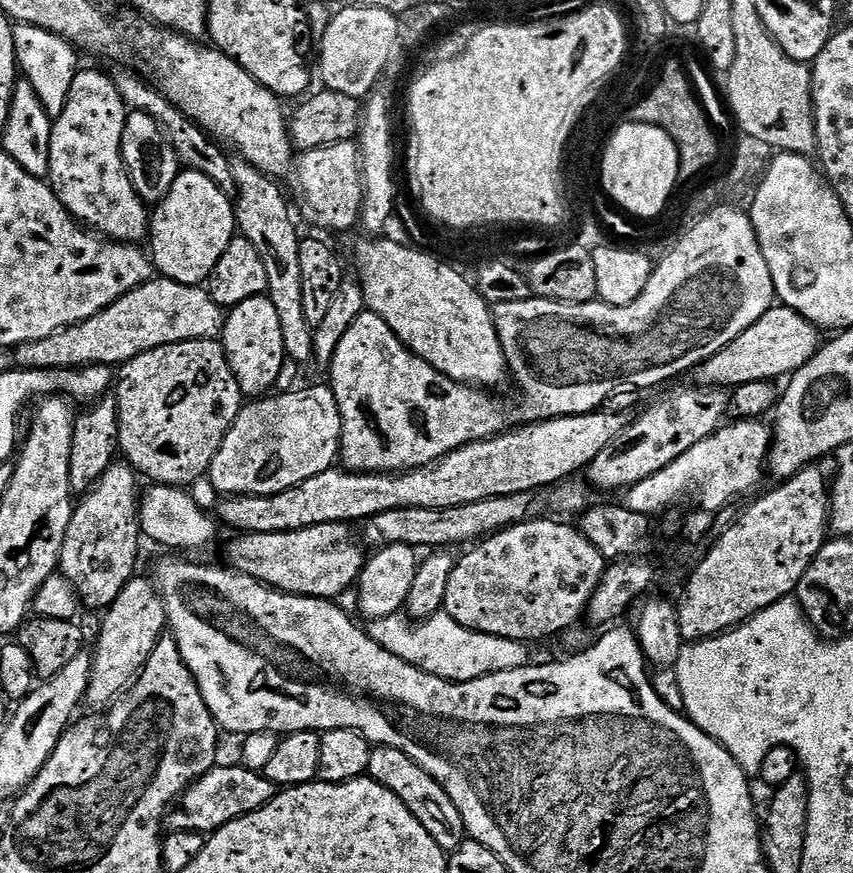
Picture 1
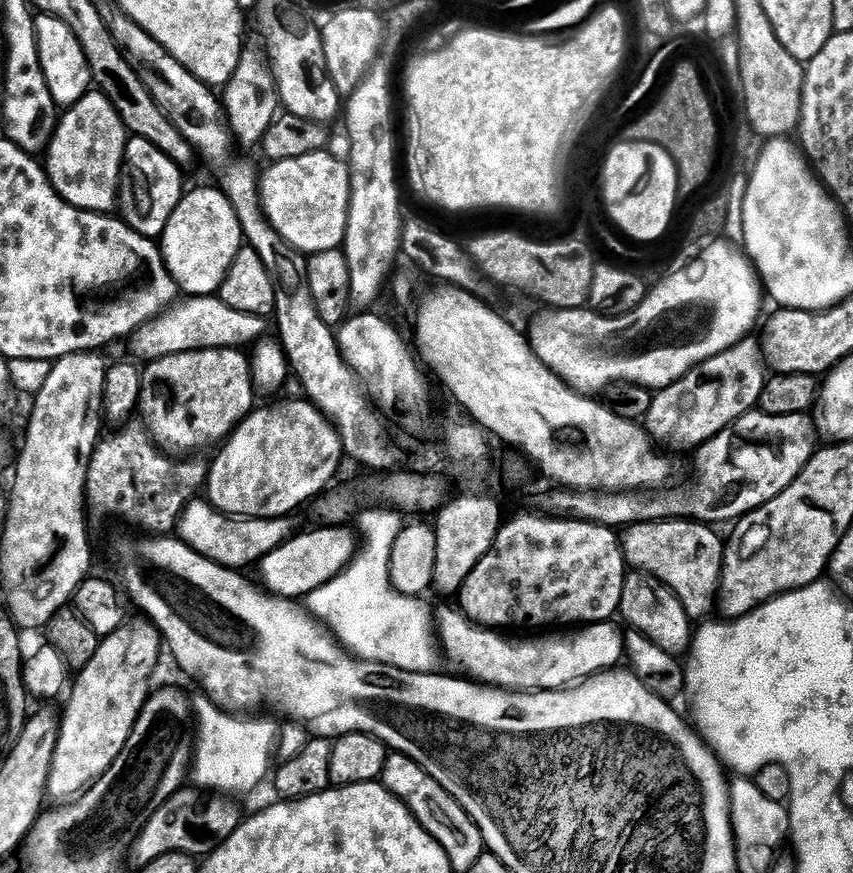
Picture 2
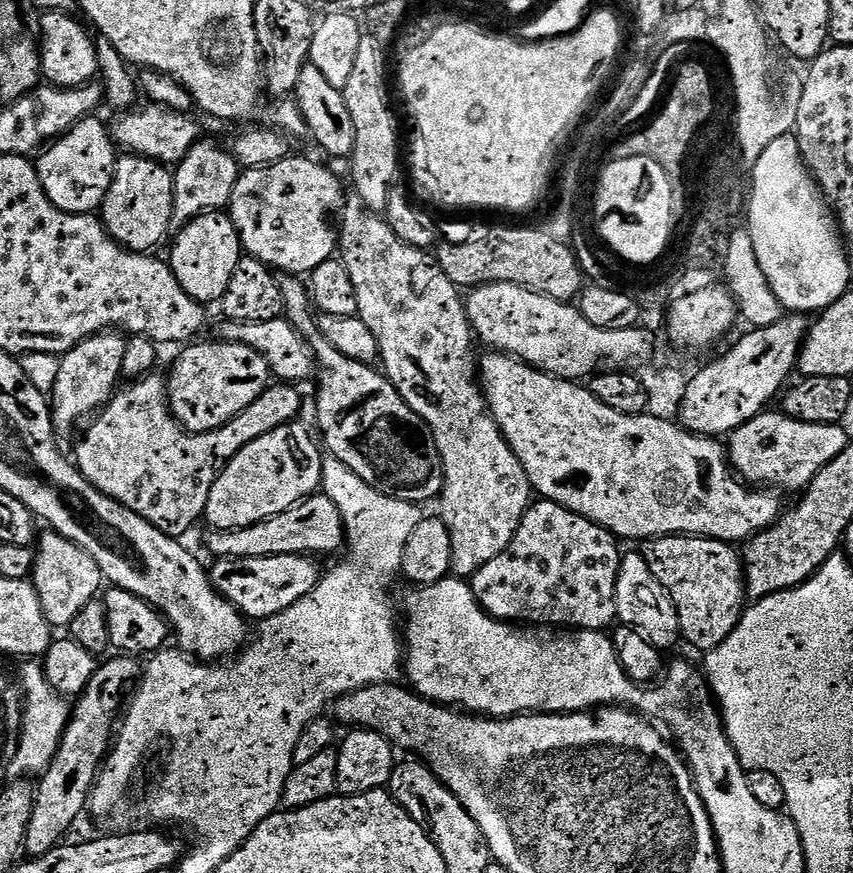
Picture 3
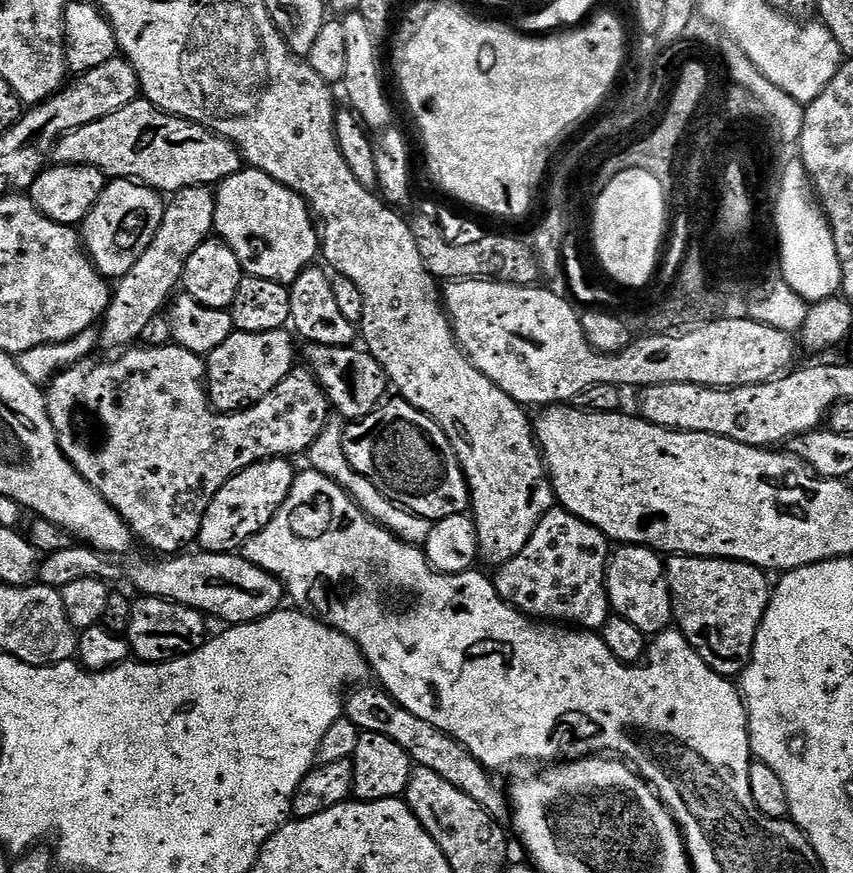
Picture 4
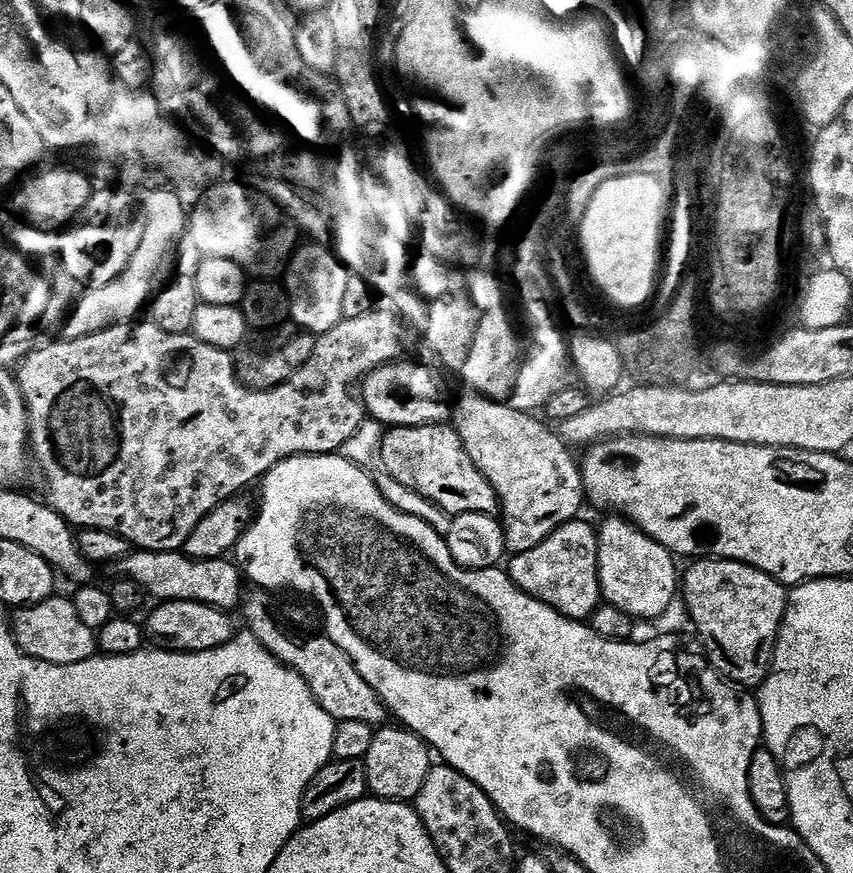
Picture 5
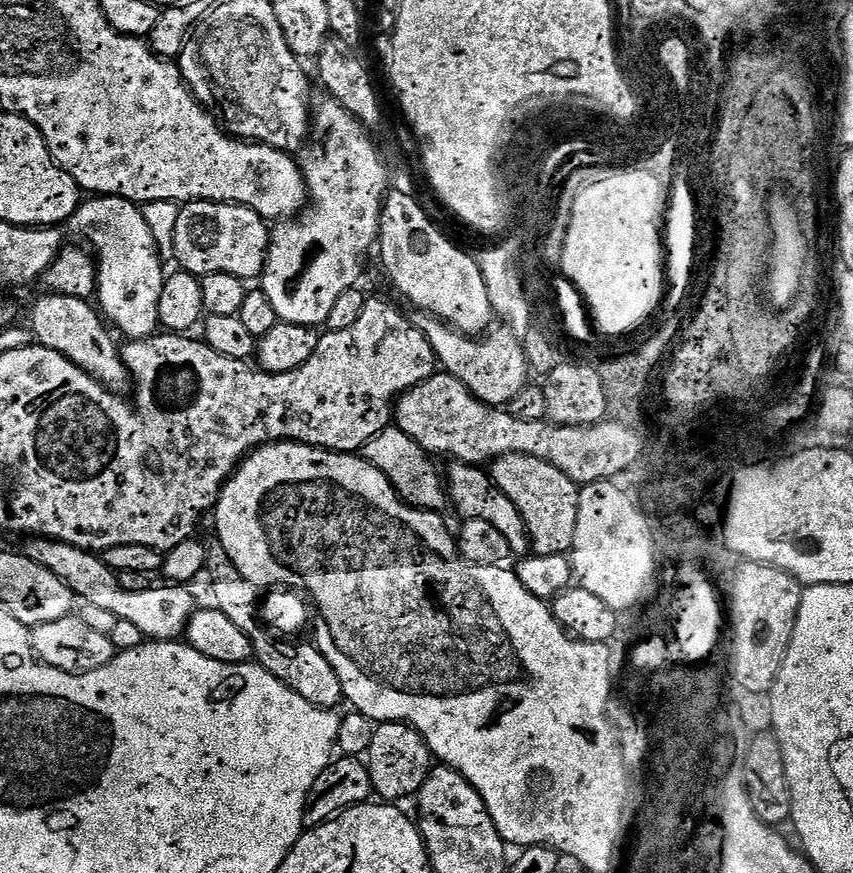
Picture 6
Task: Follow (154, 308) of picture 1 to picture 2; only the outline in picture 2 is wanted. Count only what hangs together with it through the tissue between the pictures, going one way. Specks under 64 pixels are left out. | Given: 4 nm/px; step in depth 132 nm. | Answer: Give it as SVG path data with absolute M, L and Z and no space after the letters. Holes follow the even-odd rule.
M219 295L188 296L185 301L185 304L173 303L131 334L132 352L138 359L151 362L174 354L197 352L207 348L240 350L245 347L243 344L251 345L261 335L261 317L242 314L242 310L226 306L226 302L222 302Z

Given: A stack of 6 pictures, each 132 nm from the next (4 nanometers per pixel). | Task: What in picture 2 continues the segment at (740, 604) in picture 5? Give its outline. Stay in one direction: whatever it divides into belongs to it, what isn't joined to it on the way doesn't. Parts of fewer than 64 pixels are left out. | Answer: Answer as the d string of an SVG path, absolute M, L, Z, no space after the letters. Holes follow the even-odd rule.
M692 518L652 520L627 525L622 532L622 547L627 567L650 575L656 580L661 580L682 602L689 618L696 622L703 621L705 619L703 616L711 608L713 611L714 601L720 591L720 576L724 572L724 549L726 544L723 539L720 541L720 536L716 532L719 531L715 527L697 522Z

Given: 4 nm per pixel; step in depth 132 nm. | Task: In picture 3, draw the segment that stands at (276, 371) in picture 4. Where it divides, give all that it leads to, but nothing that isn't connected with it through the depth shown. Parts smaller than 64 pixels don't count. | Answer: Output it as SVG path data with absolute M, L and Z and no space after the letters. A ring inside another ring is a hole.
M215 343L188 346L193 348L177 358L172 377L166 380L168 406L180 427L189 432L212 432L229 424L270 387L270 369L258 350L250 350L245 344Z

